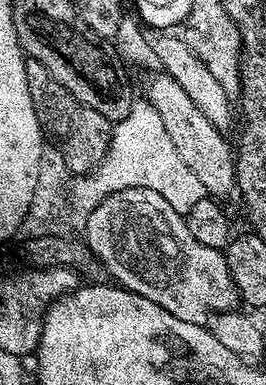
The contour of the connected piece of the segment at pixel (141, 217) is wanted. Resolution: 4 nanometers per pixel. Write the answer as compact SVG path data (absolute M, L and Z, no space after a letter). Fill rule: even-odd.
M128 187L108 195L88 214L85 221L85 243L109 276L123 289L144 299L152 299L152 303L164 307L164 311L176 315L176 319L206 325L218 313L229 313L239 308L238 288L230 274L225 252L204 247L204 243L196 243L196 239L192 239L192 231L188 231L185 216L173 201L164 199L164 195L156 195L156 191L148 187Z

